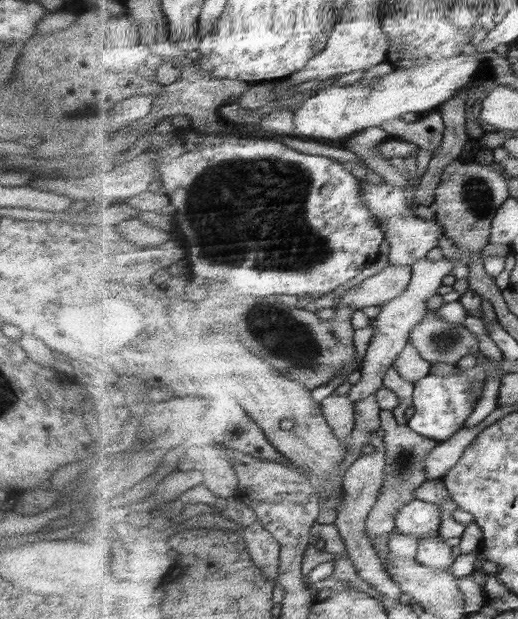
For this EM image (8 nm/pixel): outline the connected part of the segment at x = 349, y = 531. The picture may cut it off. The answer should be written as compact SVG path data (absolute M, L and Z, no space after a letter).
M374 431L370 433L370 442L375 447L374 453L362 455L342 477L346 493L344 493L344 501L340 505L340 514L337 515L334 526L336 526L344 541L347 554L357 569L357 574L374 587L376 591L380 592L384 600L386 598L398 599L402 596L403 590L400 584L382 566L382 560L376 555L372 542L368 538L368 532L366 532L366 521L370 511L374 509L374 504L376 504L378 496L380 496L382 486L384 486L387 457L390 456L386 452L385 439L378 437L378 434L374 433Z

